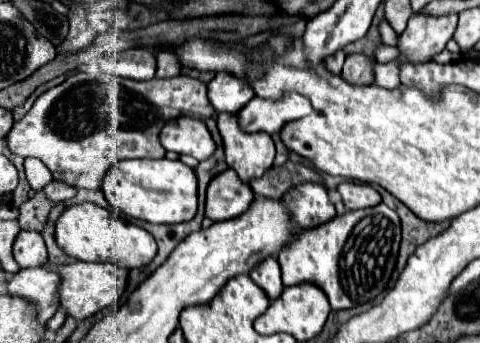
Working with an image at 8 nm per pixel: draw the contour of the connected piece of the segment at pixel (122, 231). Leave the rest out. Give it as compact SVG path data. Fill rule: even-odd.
M92 202L74 204L62 212L56 222L56 242L72 258L82 262L114 262L122 268L140 268L156 256L154 238L136 224L126 224L110 210Z

